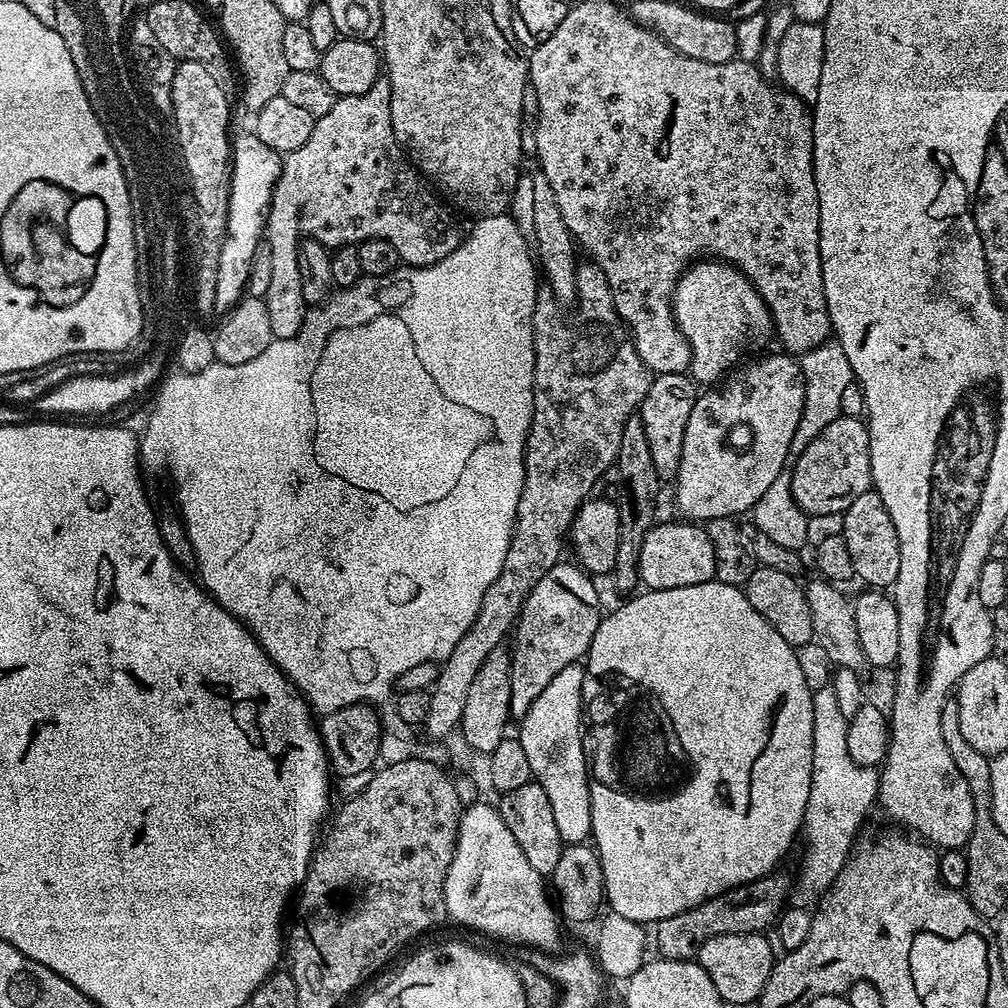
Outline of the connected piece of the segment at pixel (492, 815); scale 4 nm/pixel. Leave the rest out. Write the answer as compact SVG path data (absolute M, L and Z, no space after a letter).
M471 803L461 813L456 850L444 883L448 916L464 926L514 942L516 946L557 951L560 920L546 878L527 861L499 809L480 803Z

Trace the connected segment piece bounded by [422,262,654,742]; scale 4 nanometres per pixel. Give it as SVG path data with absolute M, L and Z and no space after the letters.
M588 262L585 265L585 268L583 265L576 269L576 313L569 320L560 313L561 305L550 291L541 291L536 297L536 309L532 315L532 425L528 431L528 440L524 443L524 485L518 498L516 524L512 527L512 541L506 550L506 562L498 578L494 578L490 590L486 590L470 630L462 634L458 646L454 646L448 655L446 663L439 669L436 685L431 689L430 714L424 719L422 728L434 742L440 742L448 732L459 727L470 682L474 681L487 655L495 647L503 645L506 637L515 629L516 619L520 617L530 590L538 586L538 578L542 578L546 570L561 563L560 551L566 548L566 537L576 512L593 495L592 487L599 482L600 475L617 463L623 426L628 418L637 415L654 379L642 358L638 358L627 331L617 323L612 291L604 275L595 264Z

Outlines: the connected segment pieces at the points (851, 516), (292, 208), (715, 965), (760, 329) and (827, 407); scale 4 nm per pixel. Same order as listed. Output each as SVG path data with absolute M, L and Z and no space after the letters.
M875 490L861 494L854 503L842 513L844 531L842 533L846 547L850 549L850 558L854 562L855 579L865 580L865 585L876 590L888 590L895 585L898 578L898 534L890 514Z
M386 78L376 80L366 94L337 98L327 114L316 117L310 138L306 138L298 150L283 157L266 225L271 277L263 300L270 314L270 330L275 339L289 340L299 336L306 324L306 305L302 283L299 282L302 238L318 238L320 243L332 250L341 246L355 246L370 238L382 238L388 240L394 250L398 250L405 265L413 268L424 268L438 262L460 245L462 231L456 225L455 218L420 185L421 177L415 171L408 172L408 168L410 164L405 149L396 140L390 122L390 82Z
M758 932L742 934L718 934L706 942L702 942L700 951L694 959L696 963L710 974L710 982L714 982L714 990L718 990L725 1005L752 1004L759 1001L762 990L766 986L766 978L770 978L772 965L776 963L777 953L772 951L772 940Z
M701 258L685 267L672 292L672 313L692 355L688 372L700 386L715 385L751 348L762 347L774 336L772 315L756 287L734 265L715 258Z
M827 340L808 352L803 353L798 360L800 369L803 372L804 400L802 416L799 419L798 427L791 438L790 450L787 451L783 468L778 472L778 477L774 478L774 483L769 487L762 498L758 500L754 508L751 509L753 525L773 542L783 548L799 551L807 543L807 522L809 517L794 502L793 492L790 490L790 482L793 481L794 466L797 465L798 458L802 456L802 451L822 432L843 415L841 410L842 395L846 387L854 382L855 376L850 360L846 357L846 352L835 340Z

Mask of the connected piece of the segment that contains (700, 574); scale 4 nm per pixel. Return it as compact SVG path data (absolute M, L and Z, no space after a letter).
M656 522L642 542L639 562L639 583L648 590L674 590L678 586L698 586L702 582L713 579L716 574L714 546L710 546L707 531L696 522L680 522L684 524L662 524Z

